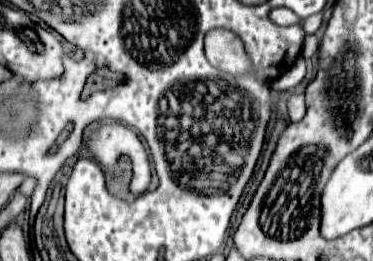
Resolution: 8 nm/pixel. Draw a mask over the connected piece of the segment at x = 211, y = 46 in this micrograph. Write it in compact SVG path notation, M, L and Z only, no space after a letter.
M210 30L206 34L206 58L228 74L242 74L250 66L240 38L228 30Z

